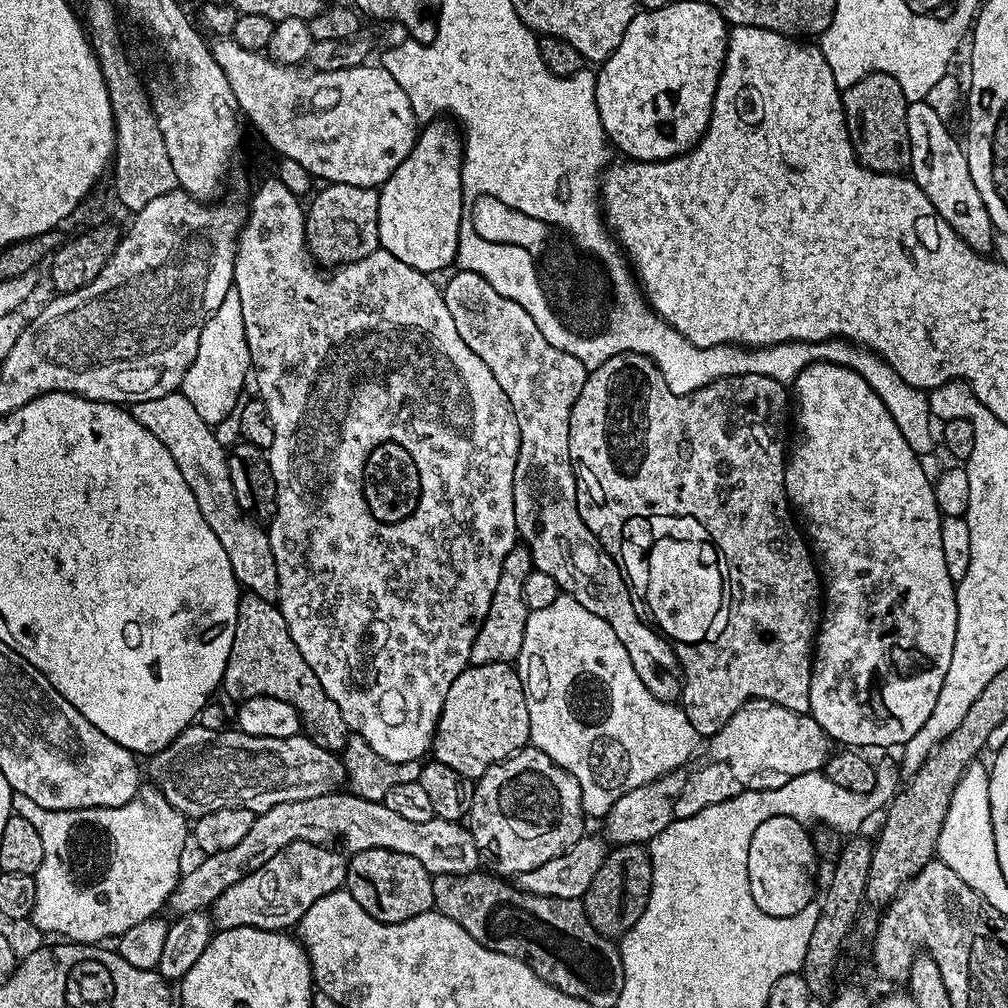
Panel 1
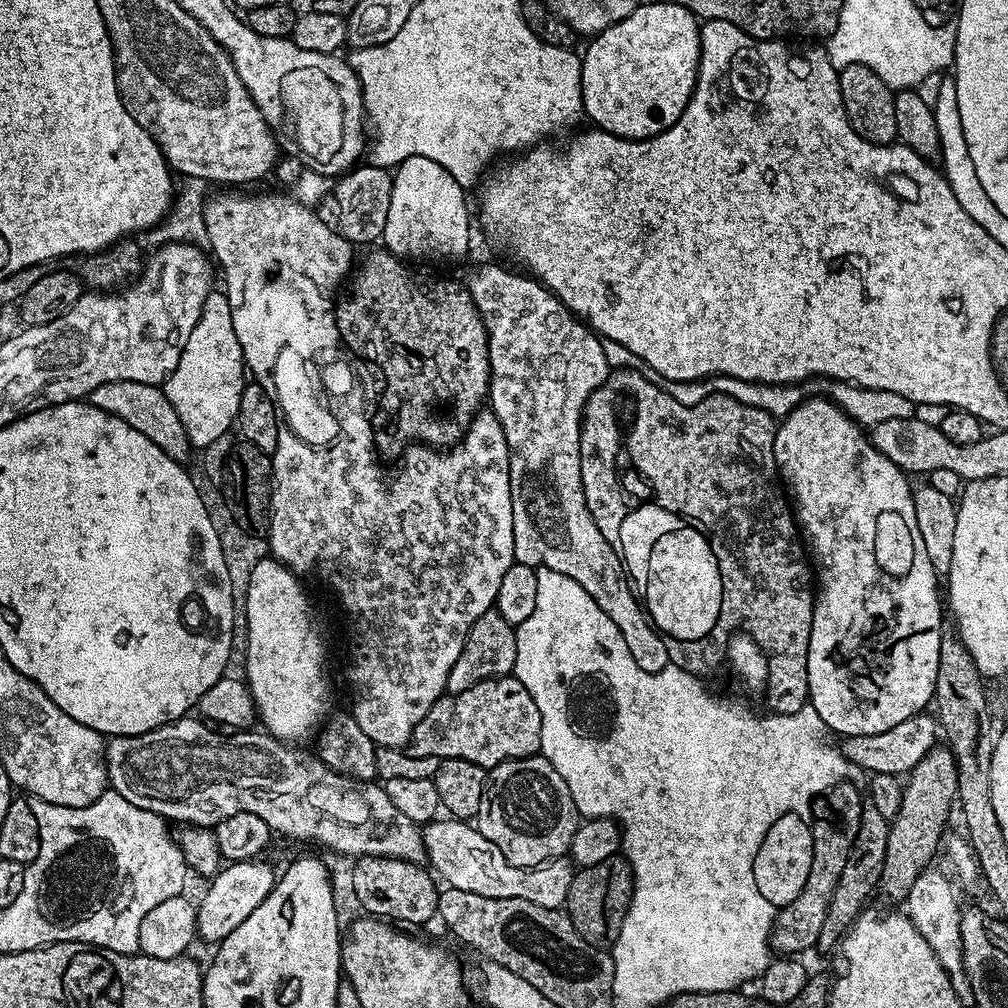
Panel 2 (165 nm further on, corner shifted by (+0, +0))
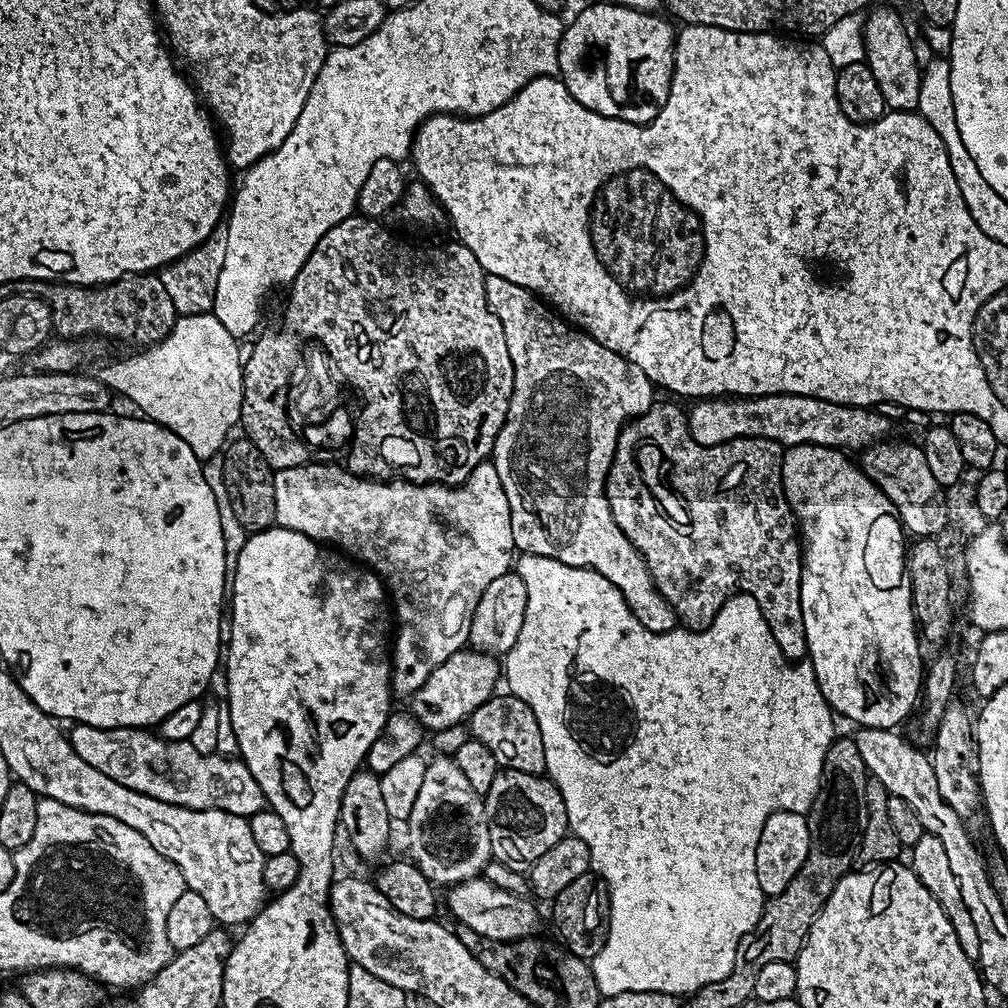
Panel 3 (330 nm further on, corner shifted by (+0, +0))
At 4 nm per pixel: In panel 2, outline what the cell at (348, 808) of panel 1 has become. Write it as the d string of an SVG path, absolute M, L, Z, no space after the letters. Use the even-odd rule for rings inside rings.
M437 818L423 825L422 833L427 863L441 881L445 880L443 883L447 887L470 890L474 894L482 894L482 898L522 898L526 902L534 902L534 906L547 908L564 908L567 905L574 875L573 865L567 859L550 860L537 868L508 864L494 842L482 838L480 831L471 823L455 818Z

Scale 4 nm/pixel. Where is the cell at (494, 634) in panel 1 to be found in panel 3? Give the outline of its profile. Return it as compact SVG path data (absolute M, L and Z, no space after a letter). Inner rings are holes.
M465 646L459 652L450 654L438 670L426 678L422 686L410 697L411 715L416 717L422 727L433 733L455 724L463 724L482 702L497 695L496 683L502 680L502 664L491 652L480 652L477 648Z

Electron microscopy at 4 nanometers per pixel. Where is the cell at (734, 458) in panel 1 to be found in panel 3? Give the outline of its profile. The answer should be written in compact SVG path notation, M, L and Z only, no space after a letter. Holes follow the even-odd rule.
M656 402L653 403L650 410L646 410L634 420L629 420L624 429L621 430L616 443L614 458L607 474L604 493L607 495L607 501L610 502L614 522L618 522L618 526L626 534L626 538L630 538L630 542L640 549L656 583L656 589L664 595L668 604L676 611L677 617L687 627L693 630L707 628L718 614L718 610L731 596L738 592L745 592L753 596L758 602L758 606L762 606L762 614L768 619L770 630L774 634L774 638L780 643L780 649L784 657L795 662L805 659L808 654L804 627L802 626L802 606L800 605L800 583L802 582L804 566L802 563L802 541L798 535L798 525L795 516L792 514L792 508L788 505L788 499L784 496L784 487L782 486L783 457L784 452L778 442L762 437L738 437L728 443L711 445L708 448L699 445L688 429L688 417L685 409L680 409L676 404Z

